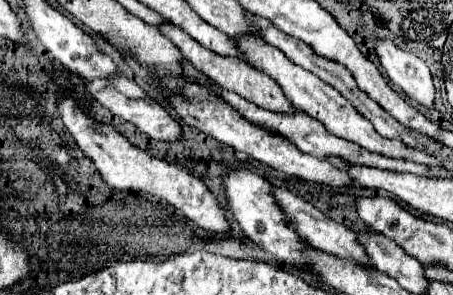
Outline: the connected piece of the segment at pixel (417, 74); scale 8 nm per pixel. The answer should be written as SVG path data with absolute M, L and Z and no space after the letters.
M377 41L375 49L387 77L399 89L403 89L407 97L415 99L427 109L435 109L435 85L425 61L395 47L391 41Z

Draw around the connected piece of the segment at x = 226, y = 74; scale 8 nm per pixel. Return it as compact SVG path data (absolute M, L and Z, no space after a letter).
M171 21L161 23L161 25L159 25L159 31L161 31L161 35L165 35L167 39L171 39L171 41L175 43L175 47L183 53L185 59L189 59L189 61L193 63L195 69L199 69L201 73L205 73L205 75L209 75L211 79L215 79L223 89L235 91L235 93L241 95L243 99L247 99L247 101L251 101L251 103L255 103L255 105L259 105L259 107L263 107L263 109L271 109L271 111L279 111L279 113L293 113L293 111L295 111L295 109L291 107L291 103L285 101L285 95L283 95L281 87L279 87L269 75L265 75L265 73L249 67L247 63L243 63L243 61L237 59L237 57L223 57L223 55L219 55L219 53L213 53L211 49L203 47L201 43L197 43L191 35L187 35L181 27L173 25Z

